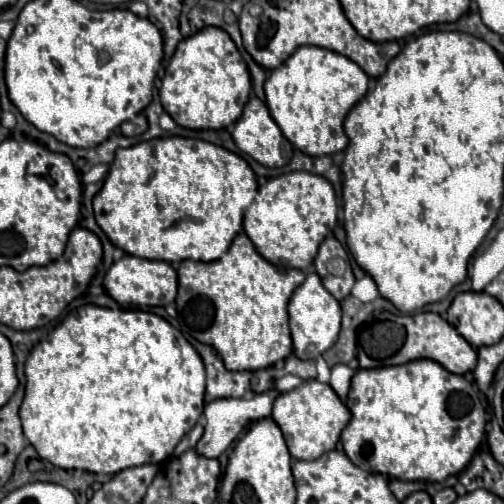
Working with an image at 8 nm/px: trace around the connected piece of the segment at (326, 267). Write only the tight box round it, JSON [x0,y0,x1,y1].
[314,234,354,300]

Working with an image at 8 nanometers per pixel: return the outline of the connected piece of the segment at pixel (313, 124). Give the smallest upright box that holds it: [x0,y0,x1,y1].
[266,46,368,156]

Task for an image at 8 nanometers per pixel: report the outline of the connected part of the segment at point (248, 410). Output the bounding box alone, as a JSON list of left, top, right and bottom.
[196,390,278,458]

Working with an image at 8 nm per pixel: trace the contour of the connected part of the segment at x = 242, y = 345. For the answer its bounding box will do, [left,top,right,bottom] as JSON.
[178,232,304,370]

